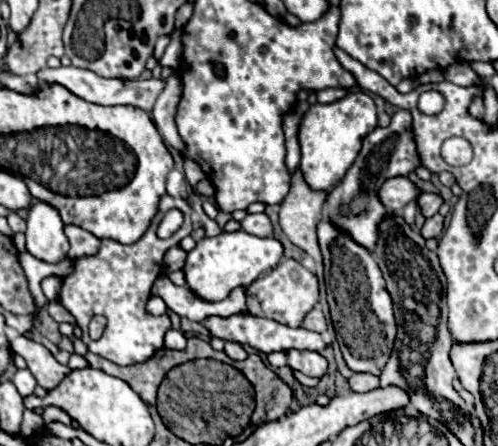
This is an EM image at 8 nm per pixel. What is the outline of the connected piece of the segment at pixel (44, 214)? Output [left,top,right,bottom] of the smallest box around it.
[25,203,69,263]

